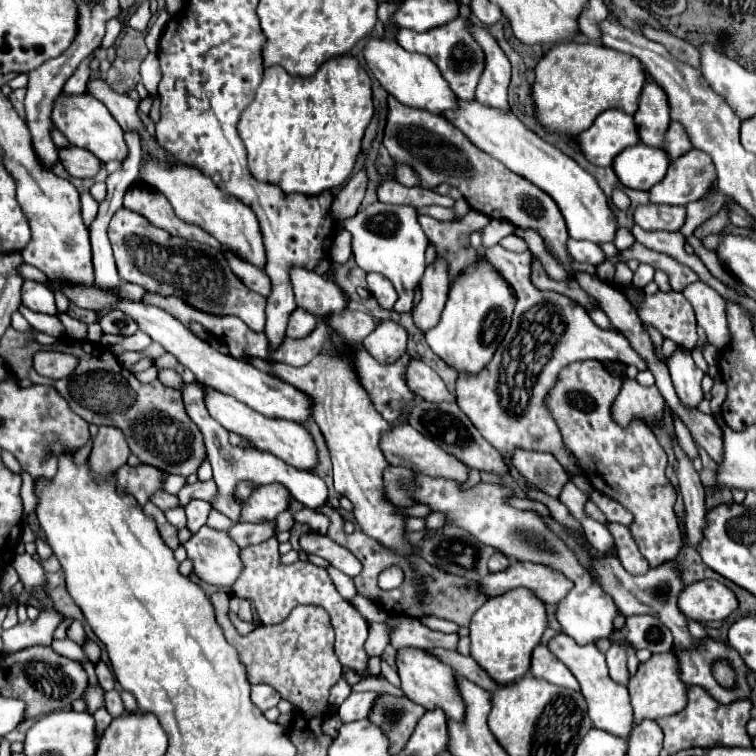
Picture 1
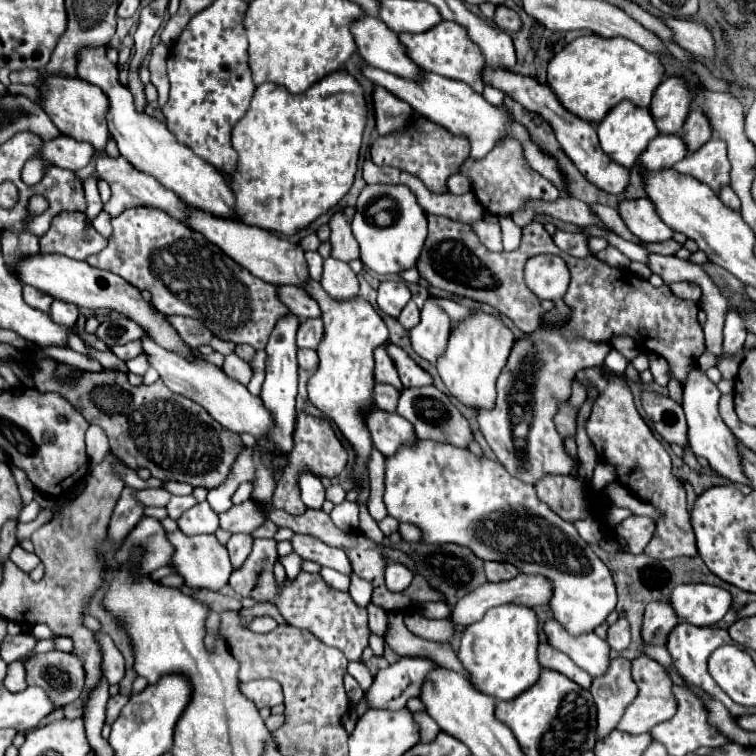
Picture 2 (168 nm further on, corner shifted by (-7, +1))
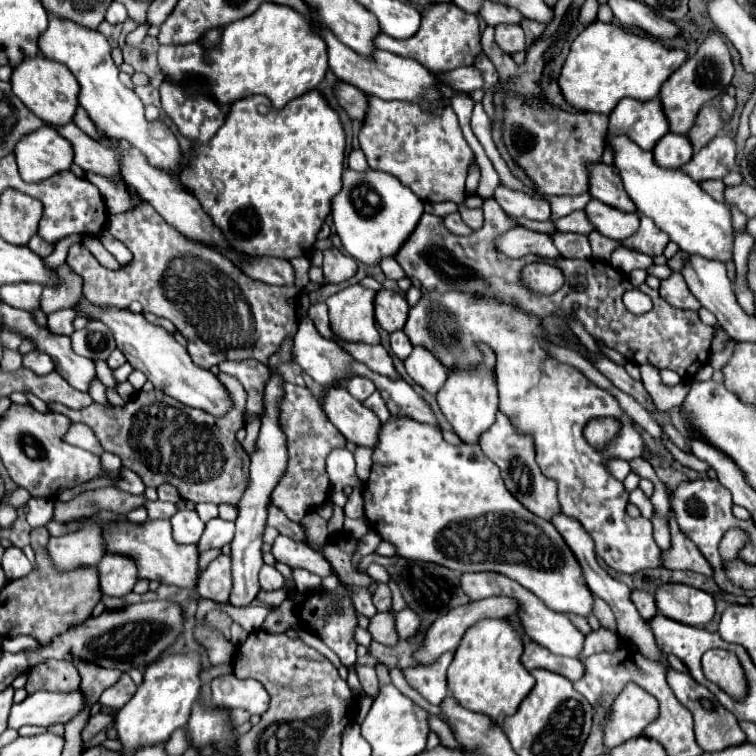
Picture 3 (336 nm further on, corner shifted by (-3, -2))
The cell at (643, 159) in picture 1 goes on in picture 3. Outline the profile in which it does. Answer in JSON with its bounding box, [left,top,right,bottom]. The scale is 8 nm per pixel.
[653,132,693,168]

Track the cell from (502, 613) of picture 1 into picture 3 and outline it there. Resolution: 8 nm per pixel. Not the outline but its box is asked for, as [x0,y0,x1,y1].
[449,618,535,718]

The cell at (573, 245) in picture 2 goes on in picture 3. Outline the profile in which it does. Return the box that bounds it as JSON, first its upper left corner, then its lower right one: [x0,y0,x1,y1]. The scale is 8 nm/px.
[497,228,553,258]

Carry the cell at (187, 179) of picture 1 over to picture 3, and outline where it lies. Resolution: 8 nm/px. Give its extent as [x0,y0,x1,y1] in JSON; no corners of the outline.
[39,16,183,184]

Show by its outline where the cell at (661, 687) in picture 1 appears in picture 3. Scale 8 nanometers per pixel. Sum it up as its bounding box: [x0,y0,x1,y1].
[605,684,659,750]

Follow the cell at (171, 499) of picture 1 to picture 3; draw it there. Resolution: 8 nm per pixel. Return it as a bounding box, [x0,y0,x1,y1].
[53,488,145,522]

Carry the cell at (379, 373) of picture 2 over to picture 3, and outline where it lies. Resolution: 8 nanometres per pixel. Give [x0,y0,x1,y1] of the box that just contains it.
[345,376,377,402]

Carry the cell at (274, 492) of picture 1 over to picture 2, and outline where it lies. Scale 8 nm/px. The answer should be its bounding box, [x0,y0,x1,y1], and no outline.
[219,501,267,533]

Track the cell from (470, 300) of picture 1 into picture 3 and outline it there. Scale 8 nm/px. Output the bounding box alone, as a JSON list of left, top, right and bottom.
[437,344,497,444]

